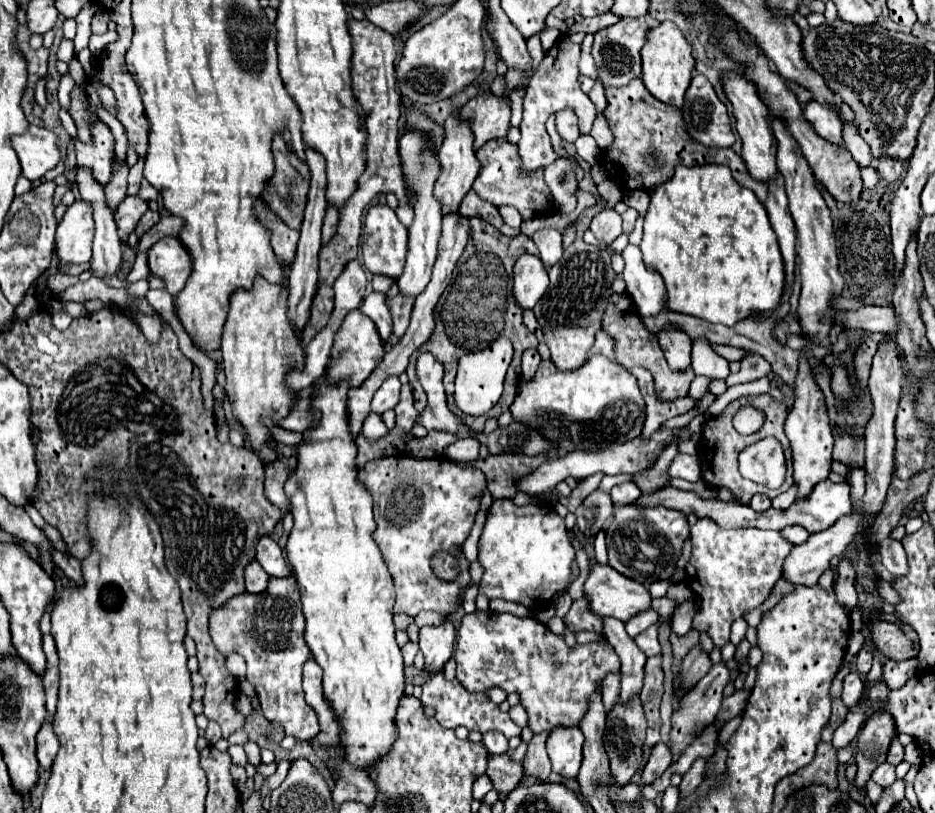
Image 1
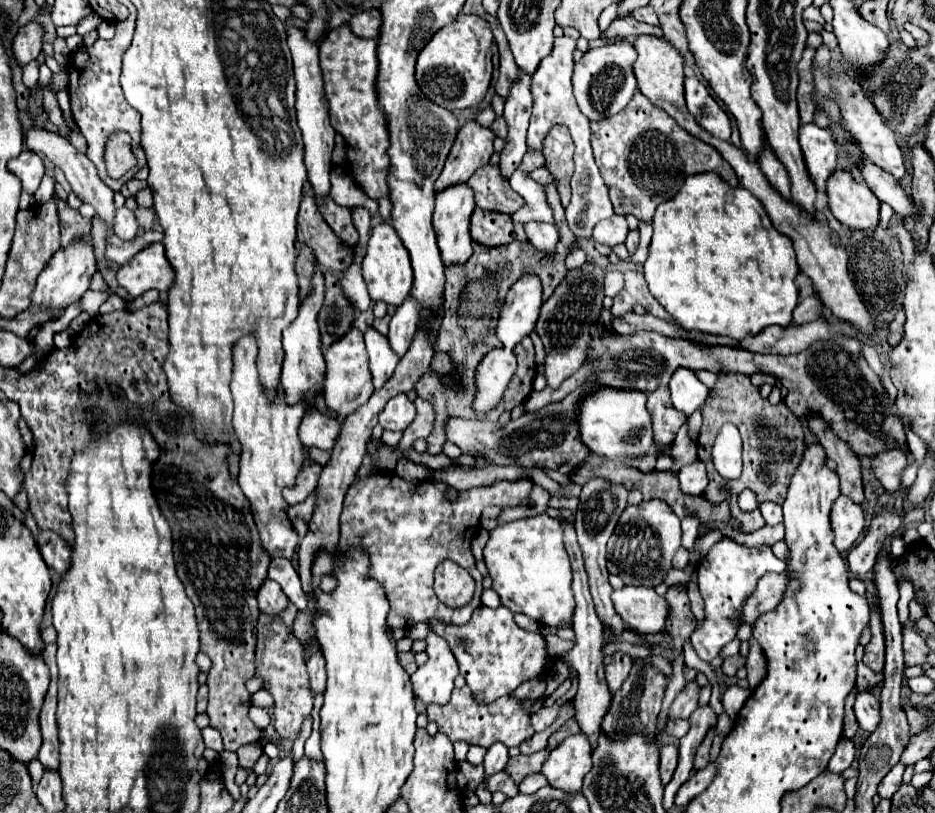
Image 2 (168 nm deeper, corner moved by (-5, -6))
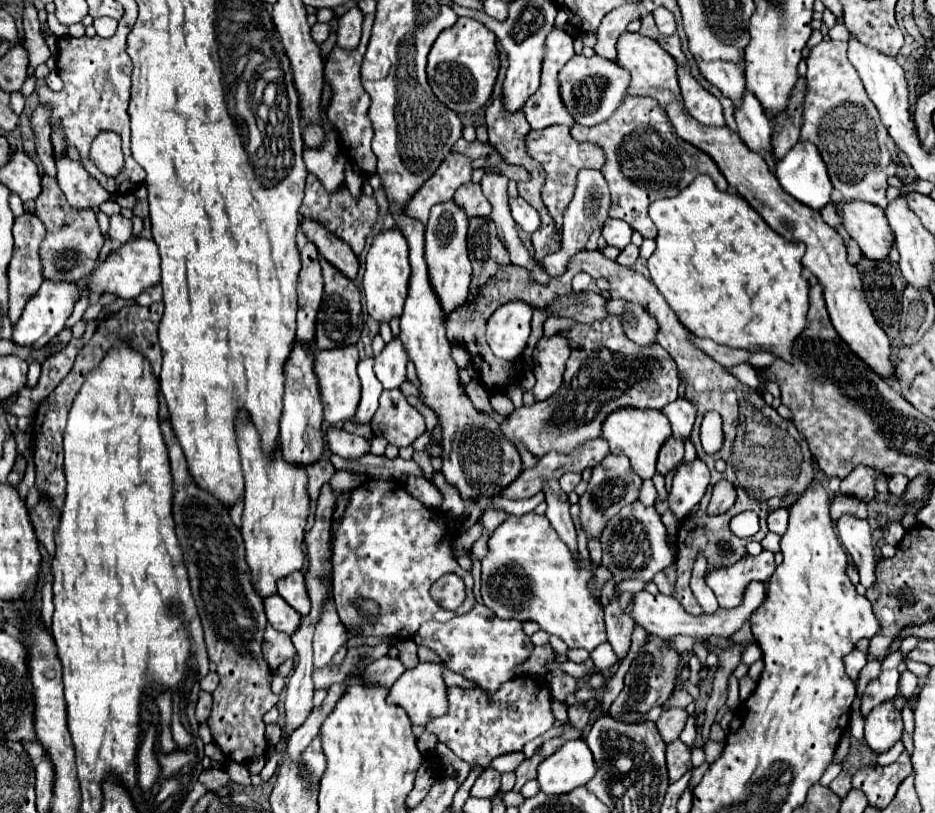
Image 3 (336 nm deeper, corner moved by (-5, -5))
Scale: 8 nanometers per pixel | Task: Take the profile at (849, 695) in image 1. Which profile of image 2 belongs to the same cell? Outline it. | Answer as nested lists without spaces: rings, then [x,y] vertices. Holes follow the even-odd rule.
[[[858,693],[856,703],[854,703],[854,713],[858,719],[858,725],[862,731],[868,735],[878,727],[880,723],[880,701],[872,693]]]

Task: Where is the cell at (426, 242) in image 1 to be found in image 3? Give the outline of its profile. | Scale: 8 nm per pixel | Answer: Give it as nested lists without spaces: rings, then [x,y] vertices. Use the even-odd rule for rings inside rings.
[[[394,336],[392,342],[388,342],[386,348],[374,360],[374,372],[382,386],[388,390],[400,388],[400,384],[406,380],[408,364],[408,354],[404,354],[404,342],[400,342],[400,336]]]

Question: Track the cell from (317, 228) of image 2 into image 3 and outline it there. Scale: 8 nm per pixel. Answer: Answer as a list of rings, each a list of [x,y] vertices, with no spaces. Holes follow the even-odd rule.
[[[302,216],[300,226],[306,238],[316,244],[320,256],[324,256],[332,266],[336,266],[346,278],[356,278],[360,262],[348,244],[340,242],[340,238],[336,238],[334,234],[328,234],[328,230],[324,230],[324,226],[320,226],[318,222],[312,222],[312,218]]]

